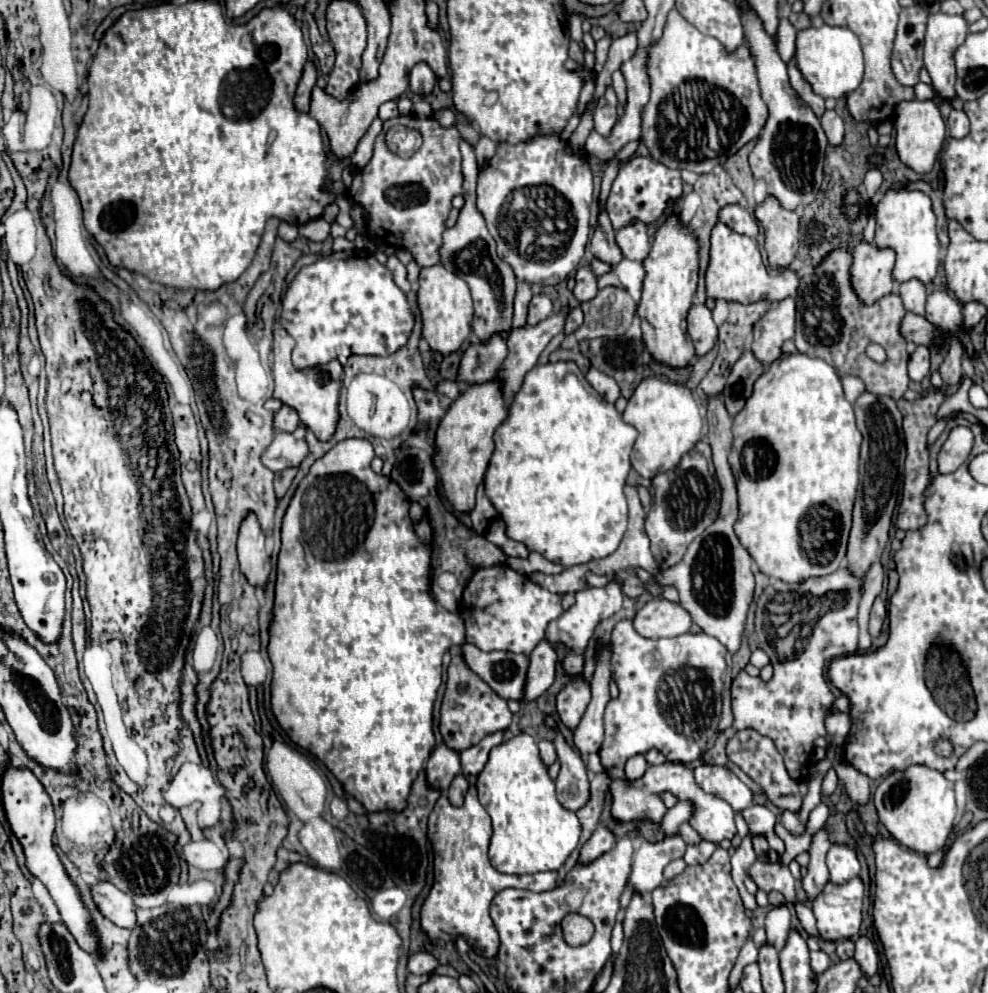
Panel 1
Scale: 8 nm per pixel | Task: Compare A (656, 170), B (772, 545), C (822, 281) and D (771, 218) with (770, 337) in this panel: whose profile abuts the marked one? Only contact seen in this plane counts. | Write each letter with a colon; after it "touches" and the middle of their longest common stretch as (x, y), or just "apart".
A: apart
B: touches (774, 361)
C: touches (795, 317)
D: apart

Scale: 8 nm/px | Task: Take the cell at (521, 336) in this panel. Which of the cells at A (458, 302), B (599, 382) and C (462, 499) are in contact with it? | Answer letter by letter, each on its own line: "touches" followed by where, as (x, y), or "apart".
A: apart
B: apart
C: touches (502, 388)

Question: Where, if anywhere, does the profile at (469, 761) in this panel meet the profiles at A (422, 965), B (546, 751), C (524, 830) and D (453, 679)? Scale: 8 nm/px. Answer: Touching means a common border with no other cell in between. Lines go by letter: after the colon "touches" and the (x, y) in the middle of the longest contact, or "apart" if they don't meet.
A: apart
B: apart
C: touches (488, 757)
D: touches (482, 739)

